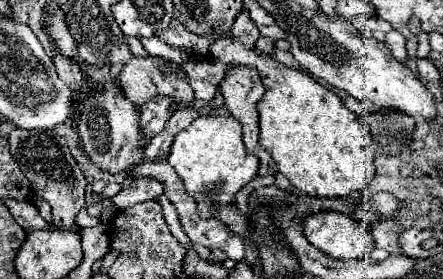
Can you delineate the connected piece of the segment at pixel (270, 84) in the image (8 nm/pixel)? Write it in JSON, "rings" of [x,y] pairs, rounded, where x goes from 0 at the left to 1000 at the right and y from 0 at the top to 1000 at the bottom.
{"rings":[[[515,133],[492,140],[474,161],[474,190],[497,226],[537,226],[537,233],[569,233],[587,247],[591,297],[600,312],[596,348],[582,369],[587,405],[587,520],[609,541],[614,570],[628,591],[628,613],[650,634],[659,670],[691,699],[722,699],[722,706],[777,706],[799,685],[822,677],[844,634],[844,548],[840,548],[840,491],[826,455],[804,427],[804,412],[777,384],[772,355],[727,312],[709,276],[664,254],[650,240],[632,240],[623,211],[591,197],[573,176],[555,176],[537,140],[519,154]]]}

